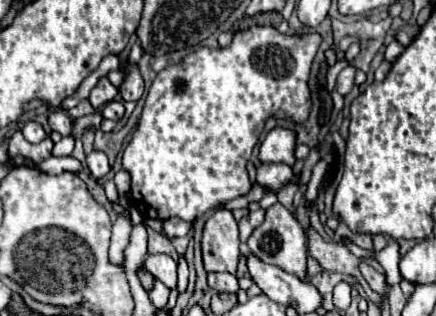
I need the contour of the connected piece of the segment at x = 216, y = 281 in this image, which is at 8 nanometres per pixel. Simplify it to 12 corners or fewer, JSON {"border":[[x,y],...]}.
{"border":[[211,272],[207,276],[209,288],[215,292],[239,290],[233,274]]}

